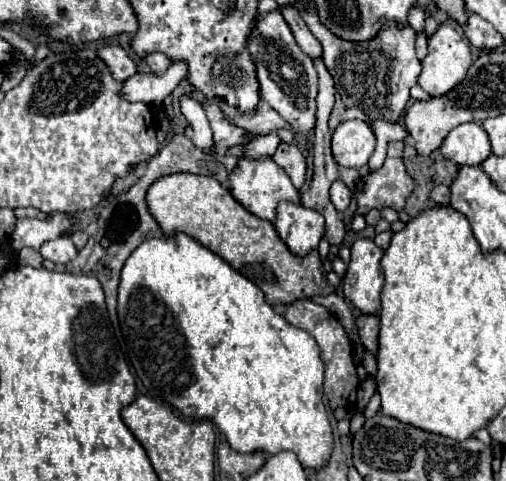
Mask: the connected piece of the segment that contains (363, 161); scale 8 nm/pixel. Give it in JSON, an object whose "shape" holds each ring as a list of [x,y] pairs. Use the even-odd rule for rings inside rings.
{"shape":[[[346,120],[332,134],[332,154],[338,166],[364,168],[374,152],[376,136],[364,120]]]}

